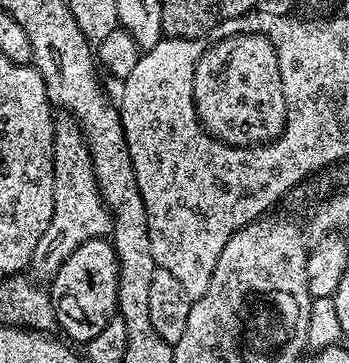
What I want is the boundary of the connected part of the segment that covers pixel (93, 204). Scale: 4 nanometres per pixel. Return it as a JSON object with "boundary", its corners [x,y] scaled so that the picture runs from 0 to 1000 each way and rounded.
{"boundary":[[[178,317],[155,339],[155,556],[149,559],[149,614],[138,614],[138,636],[115,669],[103,669],[103,691],[92,691],[83,749],[112,777],[140,777],[172,747],[183,713],[229,680],[229,669],[252,669],[269,653],[295,658],[318,650],[327,609],[315,598],[315,576],[298,559],[292,523],[269,479],[269,452],[258,408],[246,402],[246,380],[221,333],[198,317]]]}

